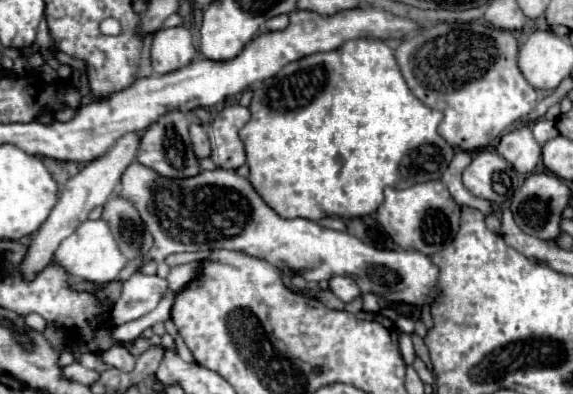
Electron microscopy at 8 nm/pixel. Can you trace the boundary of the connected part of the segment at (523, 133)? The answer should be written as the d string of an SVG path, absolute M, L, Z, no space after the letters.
M519 126L503 134L497 152L519 172L531 174L541 160L541 144L533 138L531 126Z

